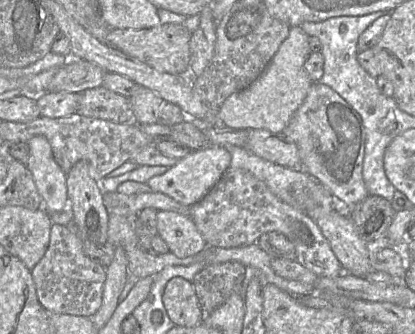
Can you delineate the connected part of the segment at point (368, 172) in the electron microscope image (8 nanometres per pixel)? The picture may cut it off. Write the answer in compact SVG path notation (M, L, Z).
M380 130L371 131L371 136L366 136L362 167L362 176L368 194L381 196L390 202L396 188L385 174L384 153L395 136L395 130L390 130L388 133L383 133Z

